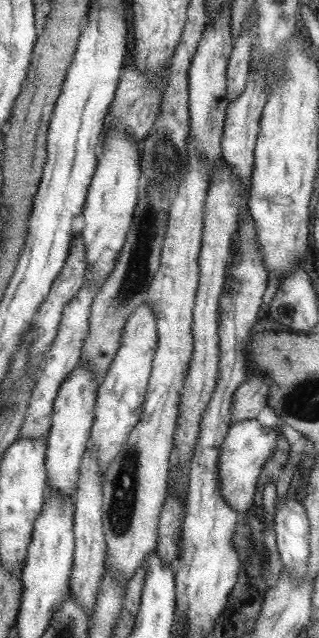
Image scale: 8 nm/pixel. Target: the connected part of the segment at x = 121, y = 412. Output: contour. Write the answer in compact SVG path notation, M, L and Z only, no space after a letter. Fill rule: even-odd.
M143 300L133 314L129 314L123 330L121 330L120 346L117 347L107 372L98 383L93 424L88 440L89 448L99 464L99 470L105 472L117 450L123 446L129 430L137 422L143 398L145 398L148 376L150 375L152 358L156 351L157 334L153 310Z

